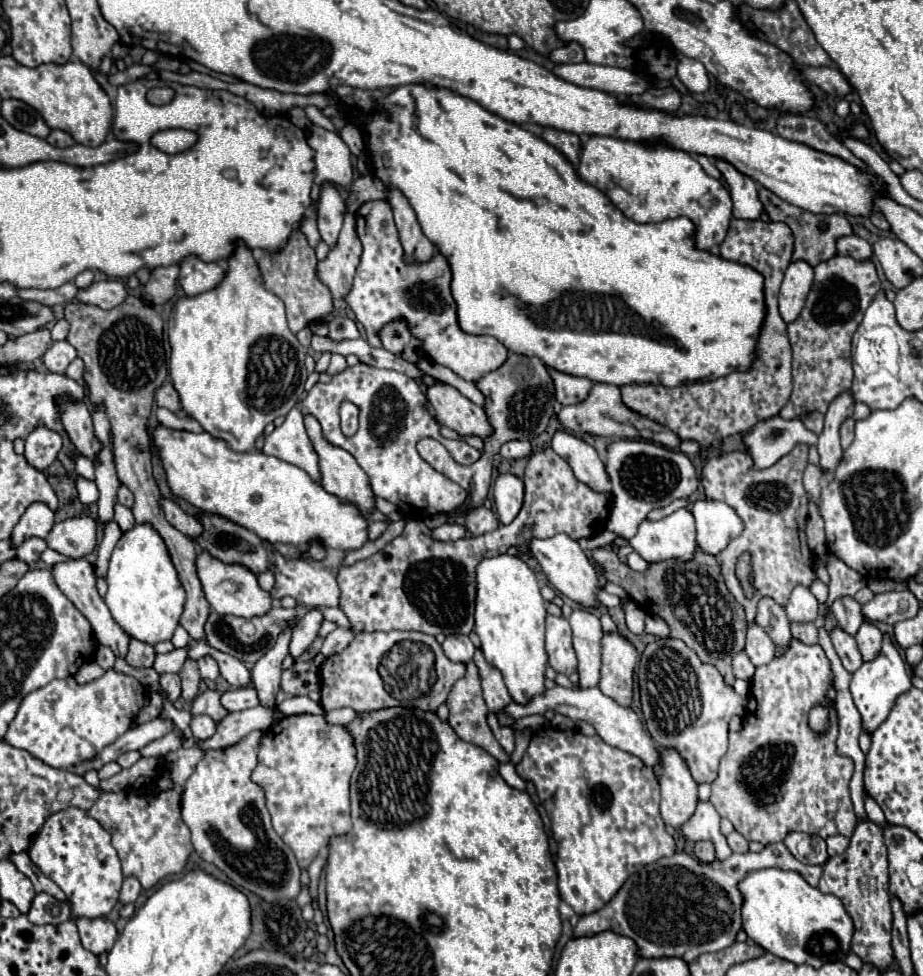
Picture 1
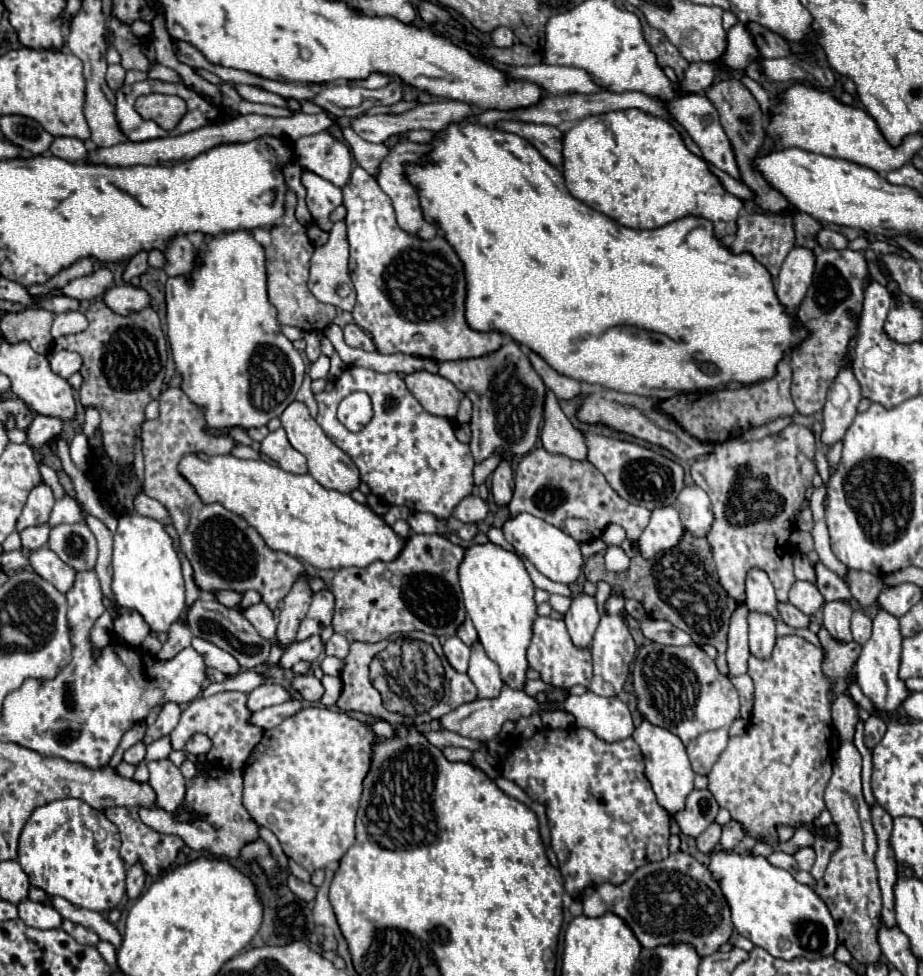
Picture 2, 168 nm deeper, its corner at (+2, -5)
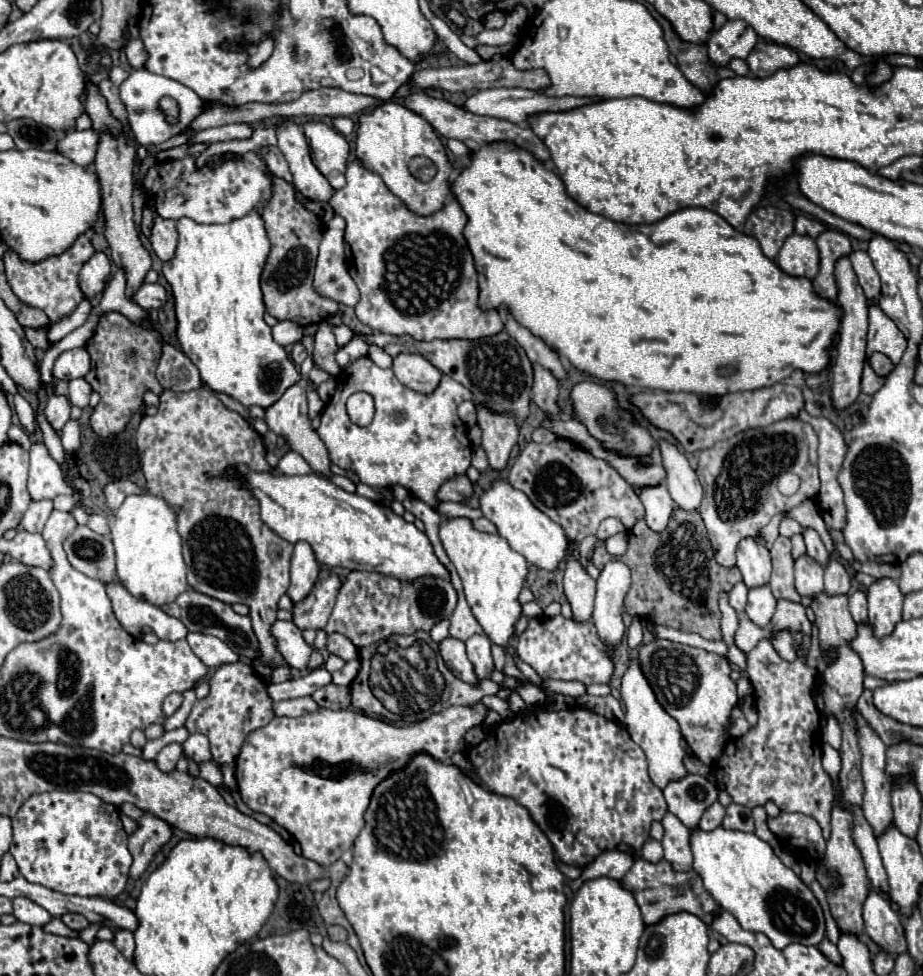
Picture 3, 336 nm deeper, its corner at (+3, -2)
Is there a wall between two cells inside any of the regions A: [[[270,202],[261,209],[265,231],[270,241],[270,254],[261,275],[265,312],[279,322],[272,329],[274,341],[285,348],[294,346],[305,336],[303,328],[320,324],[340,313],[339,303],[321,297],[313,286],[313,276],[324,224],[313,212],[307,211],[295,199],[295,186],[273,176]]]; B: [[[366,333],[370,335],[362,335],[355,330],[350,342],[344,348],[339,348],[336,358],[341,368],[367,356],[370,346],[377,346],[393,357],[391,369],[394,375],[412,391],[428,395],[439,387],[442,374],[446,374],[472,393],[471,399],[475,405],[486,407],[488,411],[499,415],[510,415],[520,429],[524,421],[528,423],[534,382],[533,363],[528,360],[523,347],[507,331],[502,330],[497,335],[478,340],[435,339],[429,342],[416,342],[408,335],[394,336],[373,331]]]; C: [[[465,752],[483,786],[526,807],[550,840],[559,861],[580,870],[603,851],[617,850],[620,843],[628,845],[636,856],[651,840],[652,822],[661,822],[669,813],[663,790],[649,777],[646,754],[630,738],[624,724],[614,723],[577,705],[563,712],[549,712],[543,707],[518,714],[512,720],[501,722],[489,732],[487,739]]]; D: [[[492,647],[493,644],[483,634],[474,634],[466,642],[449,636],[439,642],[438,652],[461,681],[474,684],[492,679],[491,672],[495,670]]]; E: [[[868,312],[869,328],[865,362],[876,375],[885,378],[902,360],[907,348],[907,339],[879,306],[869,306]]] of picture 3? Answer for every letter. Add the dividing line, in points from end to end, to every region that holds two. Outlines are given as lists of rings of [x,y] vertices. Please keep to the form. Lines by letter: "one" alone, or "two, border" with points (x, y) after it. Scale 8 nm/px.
A: two, border (278, 321), (290, 320), (296, 322), (302, 328)
B: two, border (393, 357), (400, 353), (421, 354), (442, 373)
C: one
D: two, border (465, 642), (466, 656), (473, 666), (473, 672), (478, 680)
E: two, border (867, 356), (875, 351), (882, 352), (896, 364)

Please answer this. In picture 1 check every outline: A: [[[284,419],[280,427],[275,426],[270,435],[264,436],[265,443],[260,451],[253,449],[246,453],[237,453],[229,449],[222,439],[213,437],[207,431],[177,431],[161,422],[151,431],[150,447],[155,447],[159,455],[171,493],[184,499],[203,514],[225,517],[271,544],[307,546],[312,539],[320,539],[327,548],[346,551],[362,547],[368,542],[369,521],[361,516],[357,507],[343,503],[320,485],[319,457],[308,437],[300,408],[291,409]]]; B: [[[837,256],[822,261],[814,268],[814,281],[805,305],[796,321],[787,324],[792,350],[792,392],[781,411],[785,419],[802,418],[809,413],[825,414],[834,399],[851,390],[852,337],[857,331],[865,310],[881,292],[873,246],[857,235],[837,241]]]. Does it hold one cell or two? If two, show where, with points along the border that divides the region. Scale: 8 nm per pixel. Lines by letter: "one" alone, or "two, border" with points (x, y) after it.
A: two, border (260, 451), (298, 466), (315, 482), (319, 483)
B: two, border (838, 254), (851, 256), (860, 262), (873, 259)

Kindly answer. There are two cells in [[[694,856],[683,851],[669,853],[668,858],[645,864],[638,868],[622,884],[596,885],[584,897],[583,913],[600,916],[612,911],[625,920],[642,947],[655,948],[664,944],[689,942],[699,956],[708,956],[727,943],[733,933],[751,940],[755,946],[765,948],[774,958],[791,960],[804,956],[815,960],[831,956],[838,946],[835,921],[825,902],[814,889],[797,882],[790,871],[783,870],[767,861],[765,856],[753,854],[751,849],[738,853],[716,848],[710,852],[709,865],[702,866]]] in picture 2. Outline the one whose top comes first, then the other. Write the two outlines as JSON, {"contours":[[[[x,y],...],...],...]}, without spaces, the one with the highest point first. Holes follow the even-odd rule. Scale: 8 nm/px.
{"contours":[[[[716,848],[710,852],[706,868],[727,900],[736,934],[782,960],[800,956],[815,960],[836,951],[837,929],[825,902],[814,889],[797,882],[790,871],[773,866],[765,856],[755,855],[751,849],[738,853]]],[[[683,851],[669,853],[668,858],[641,866],[622,884],[606,882],[596,885],[585,894],[583,913],[594,917],[608,911],[615,912],[645,948],[689,942],[699,956],[713,954],[735,931],[730,908],[718,882],[711,878],[709,869],[695,859]]]]}

